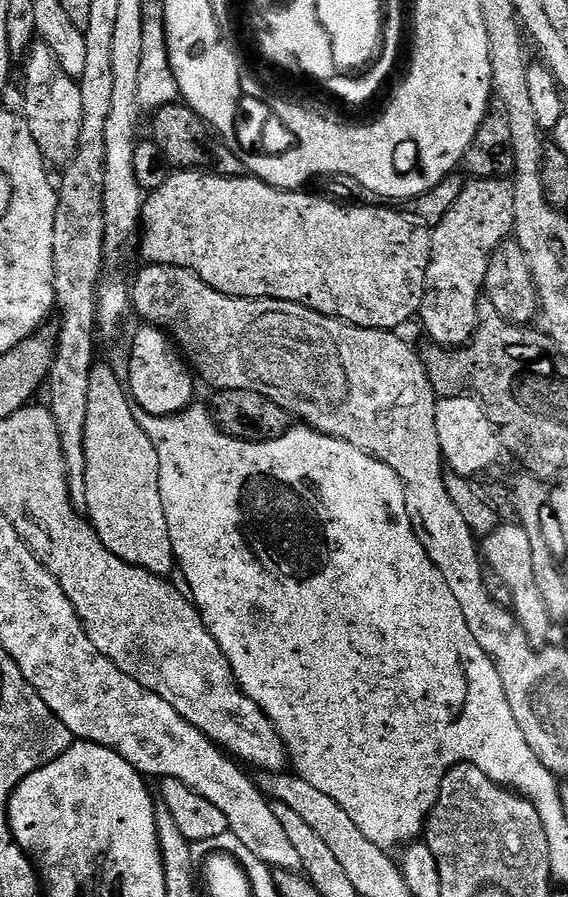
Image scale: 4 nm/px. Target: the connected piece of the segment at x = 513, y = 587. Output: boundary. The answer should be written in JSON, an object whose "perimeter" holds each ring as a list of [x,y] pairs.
{"perimeter":[[[501,523],[499,528],[492,531],[482,540],[482,559],[510,590],[510,608],[525,632],[533,638],[539,638],[547,628],[550,621],[546,610],[546,602],[542,598],[542,590],[538,590],[537,580],[534,579],[534,562],[530,551],[530,536],[519,524]]]}

